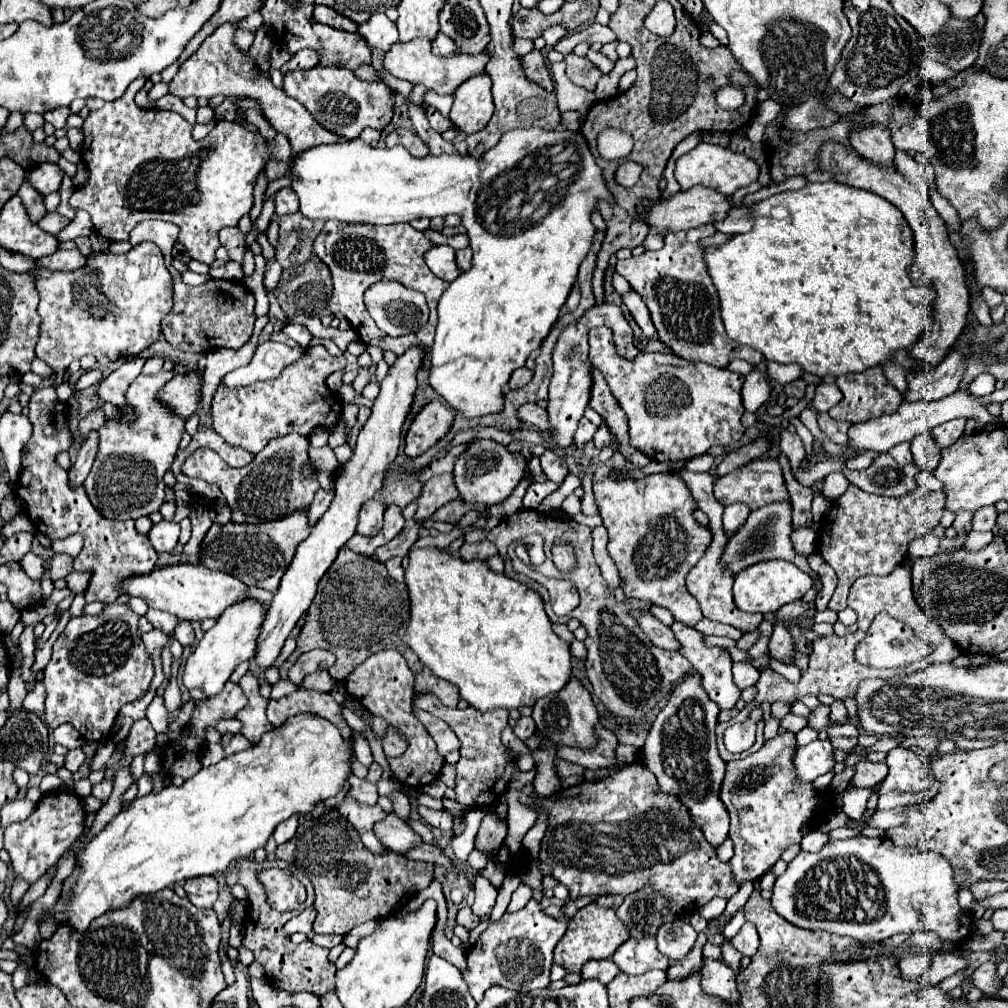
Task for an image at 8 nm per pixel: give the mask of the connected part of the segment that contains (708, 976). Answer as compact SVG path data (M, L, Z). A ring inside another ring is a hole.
M704 957L702 989L710 995L718 995L722 1001L730 1001L730 1003L738 1001L736 973L732 971L732 967L724 959Z

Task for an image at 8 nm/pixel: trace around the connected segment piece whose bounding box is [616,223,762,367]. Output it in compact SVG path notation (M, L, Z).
M712 223L688 231L666 233L662 249L644 251L642 255L630 259L618 259L616 271L644 299L658 329L660 341L666 343L678 357L688 361L704 361L714 367L728 367L730 361L744 359L758 367L762 363L762 353L746 345L740 347L740 343L732 341L720 319L720 297L712 277L708 277L708 267L704 265L706 249L700 245L704 237L714 233L716 227Z

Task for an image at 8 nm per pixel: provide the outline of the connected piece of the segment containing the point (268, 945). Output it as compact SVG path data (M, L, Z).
M246 859L246 861L240 861L232 871L228 871L226 873L226 881L230 883L230 885L244 885L246 887L246 891L250 893L250 909L248 909L248 915L244 917L244 939L242 939L242 943L254 953L254 957L256 957L256 961L264 967L264 971L266 971L266 981L270 983L270 985L274 985L274 987L278 987L278 989L284 989L284 991L288 991L288 993L300 993L300 991L308 991L308 993L314 993L316 997L322 997L326 991L330 991L330 989L334 989L334 973L336 973L336 967L334 967L334 963L330 963L330 959L328 959L328 953L330 953L330 949L324 949L324 947L318 947L318 945L314 945L314 943L310 943L310 941L306 941L304 945L292 945L290 943L290 939L286 937L286 933L282 931L282 925L292 917L292 915L298 915L300 911L306 909L306 907L312 906L314 903L315 893L314 887L310 881L310 879L304 874L301 870L296 869L296 877L300 882L304 883L306 888L306 900L296 911L288 911L288 913L280 913L280 911L274 911L274 909L270 909L268 907L268 903L266 903L266 897L264 897L264 885L260 885L260 879L258 879L258 873L260 873L261 869L265 867L265 863L270 863L269 861L264 862L262 866L260 863L256 863L256 861L252 861L252 859Z

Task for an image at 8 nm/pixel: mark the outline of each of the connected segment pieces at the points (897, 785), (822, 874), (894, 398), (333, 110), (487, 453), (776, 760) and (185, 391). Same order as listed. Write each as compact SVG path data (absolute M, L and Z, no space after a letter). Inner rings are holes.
M896 747L886 755L888 775L878 785L878 793L888 791L926 791L934 781L932 763L926 755L918 755L912 749Z
M858 835L846 841L826 843L818 853L800 851L794 861L788 863L788 869L782 877L776 879L772 891L772 907L784 917L788 923L802 929L820 929L834 935L848 935L858 939L860 943L874 943L896 933L914 933L914 931L934 931L942 941L958 943L960 939L970 935L972 919L958 905L958 885L954 883L954 869L950 867L946 857L940 857L936 851L924 851L918 847L896 847L888 837L868 839ZM818 879L830 879L826 891L818 889Z
M872 367L872 369L866 369L864 373L850 373L850 377L842 375L842 377L836 379L836 385L844 395L842 401L828 411L828 415L836 421L864 423L868 419L876 419L876 417L882 417L882 415L888 415L888 413L896 413L896 409L902 403L900 393L888 381L882 367Z
M312 67L306 71L292 71L284 75L284 91L288 97L302 101L310 115L324 125L324 129L354 139L364 127L384 129L394 113L394 99L386 83L360 81L352 71L342 67Z
M476 439L468 443L468 449L456 459L454 481L464 501L468 503L502 503L524 477L526 457L522 453L510 453L506 445L492 439Z
M784 733L766 741L758 753L746 757L744 761L726 763L720 799L724 801L732 821L730 839L734 843L734 857L730 865L738 883L758 879L790 845L800 843L800 827L810 821L818 805L824 801L822 793L812 785L794 787L794 743L794 733Z
M182 371L159 391L158 397L186 419L198 411L202 385L204 379L200 371Z

